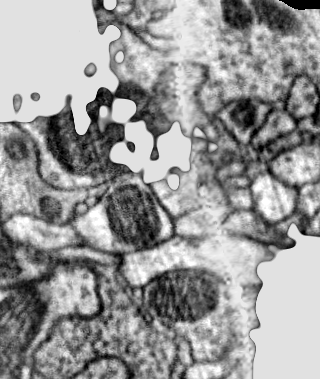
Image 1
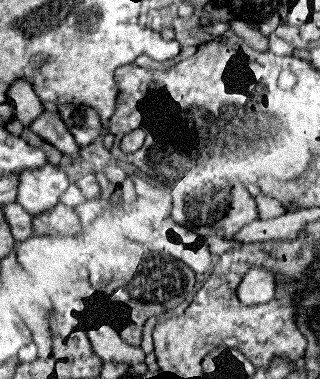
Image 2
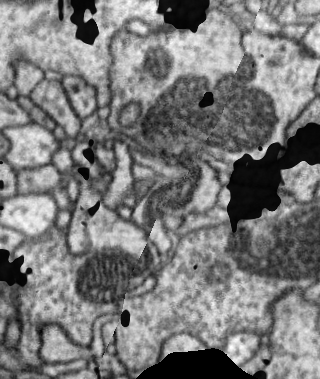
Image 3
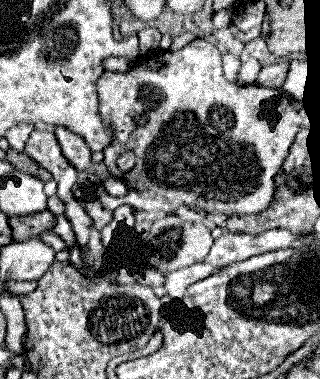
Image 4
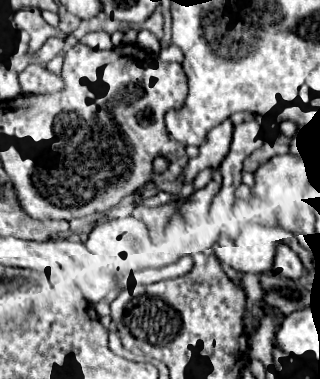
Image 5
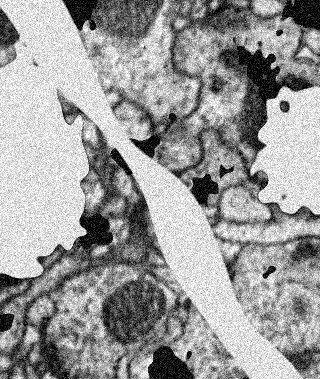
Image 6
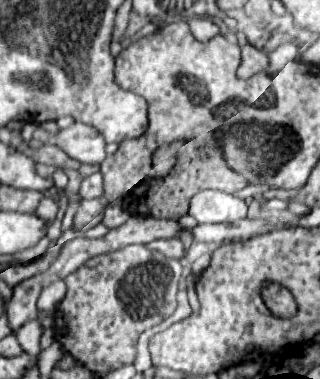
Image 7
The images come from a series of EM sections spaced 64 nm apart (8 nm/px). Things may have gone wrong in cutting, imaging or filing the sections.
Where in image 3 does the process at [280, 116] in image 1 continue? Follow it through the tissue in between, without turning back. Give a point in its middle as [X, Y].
[50, 95]

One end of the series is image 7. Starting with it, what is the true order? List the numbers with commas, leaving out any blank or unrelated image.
7, 6, 5, 4, 3, 2, 1

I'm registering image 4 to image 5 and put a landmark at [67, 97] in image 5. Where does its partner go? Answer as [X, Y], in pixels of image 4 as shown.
[218, 93]

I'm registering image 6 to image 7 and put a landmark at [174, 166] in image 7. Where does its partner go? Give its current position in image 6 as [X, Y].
[205, 162]

